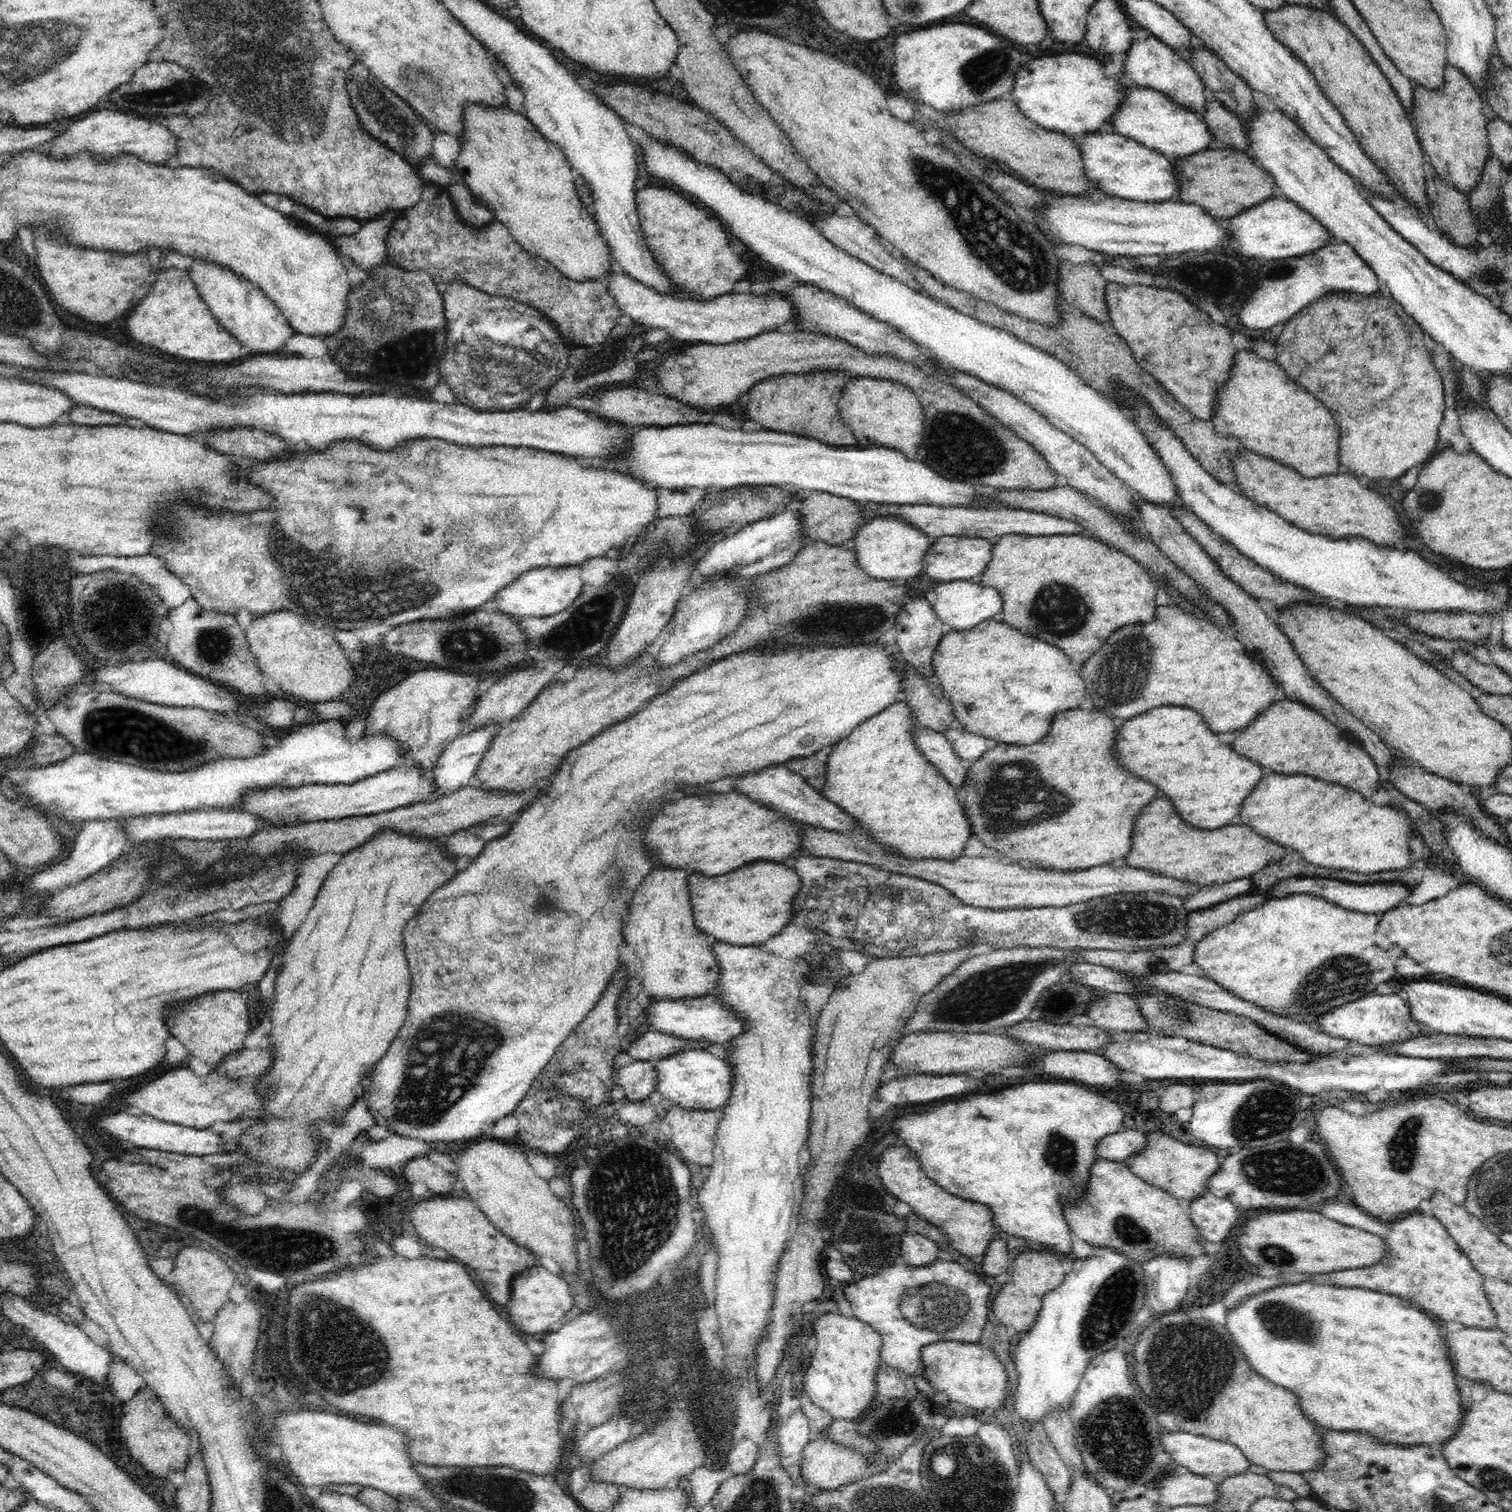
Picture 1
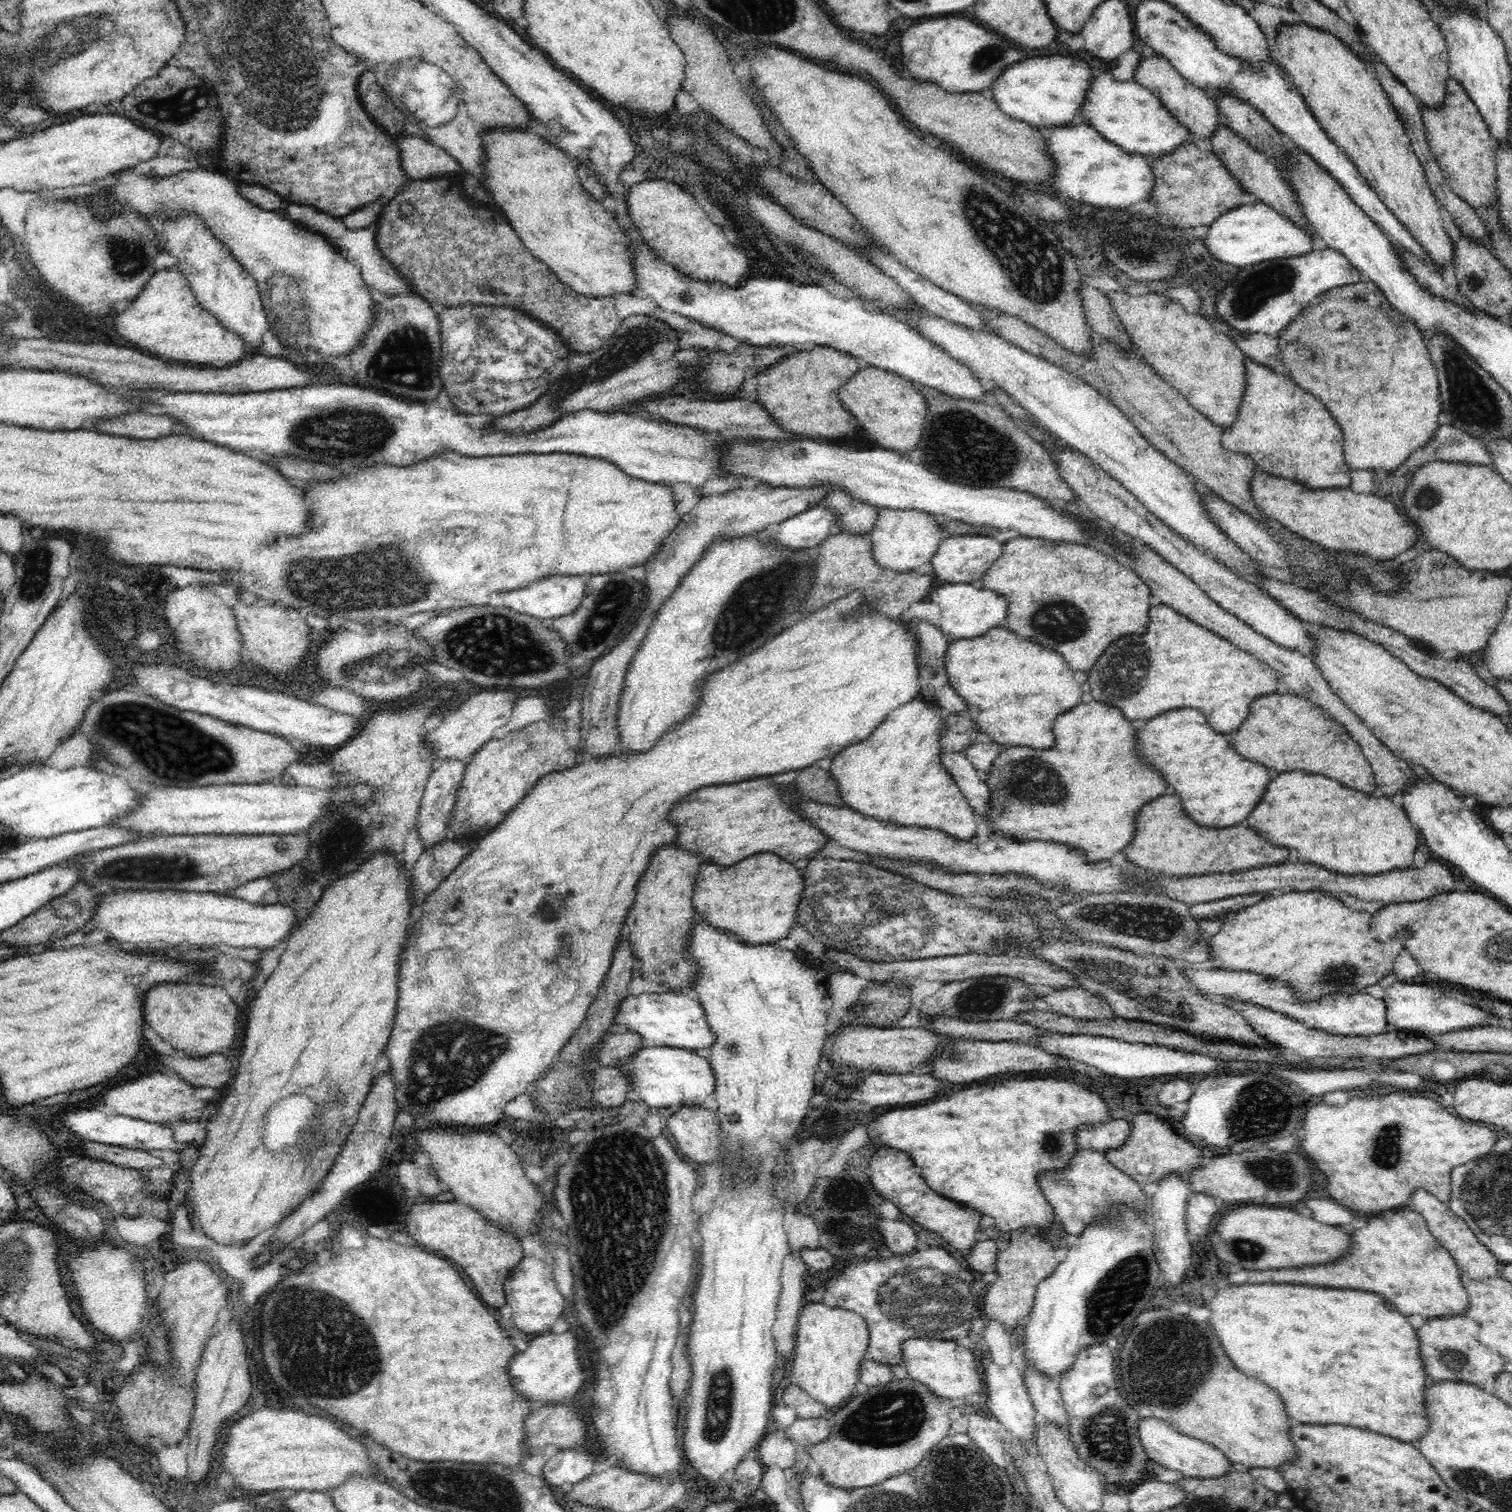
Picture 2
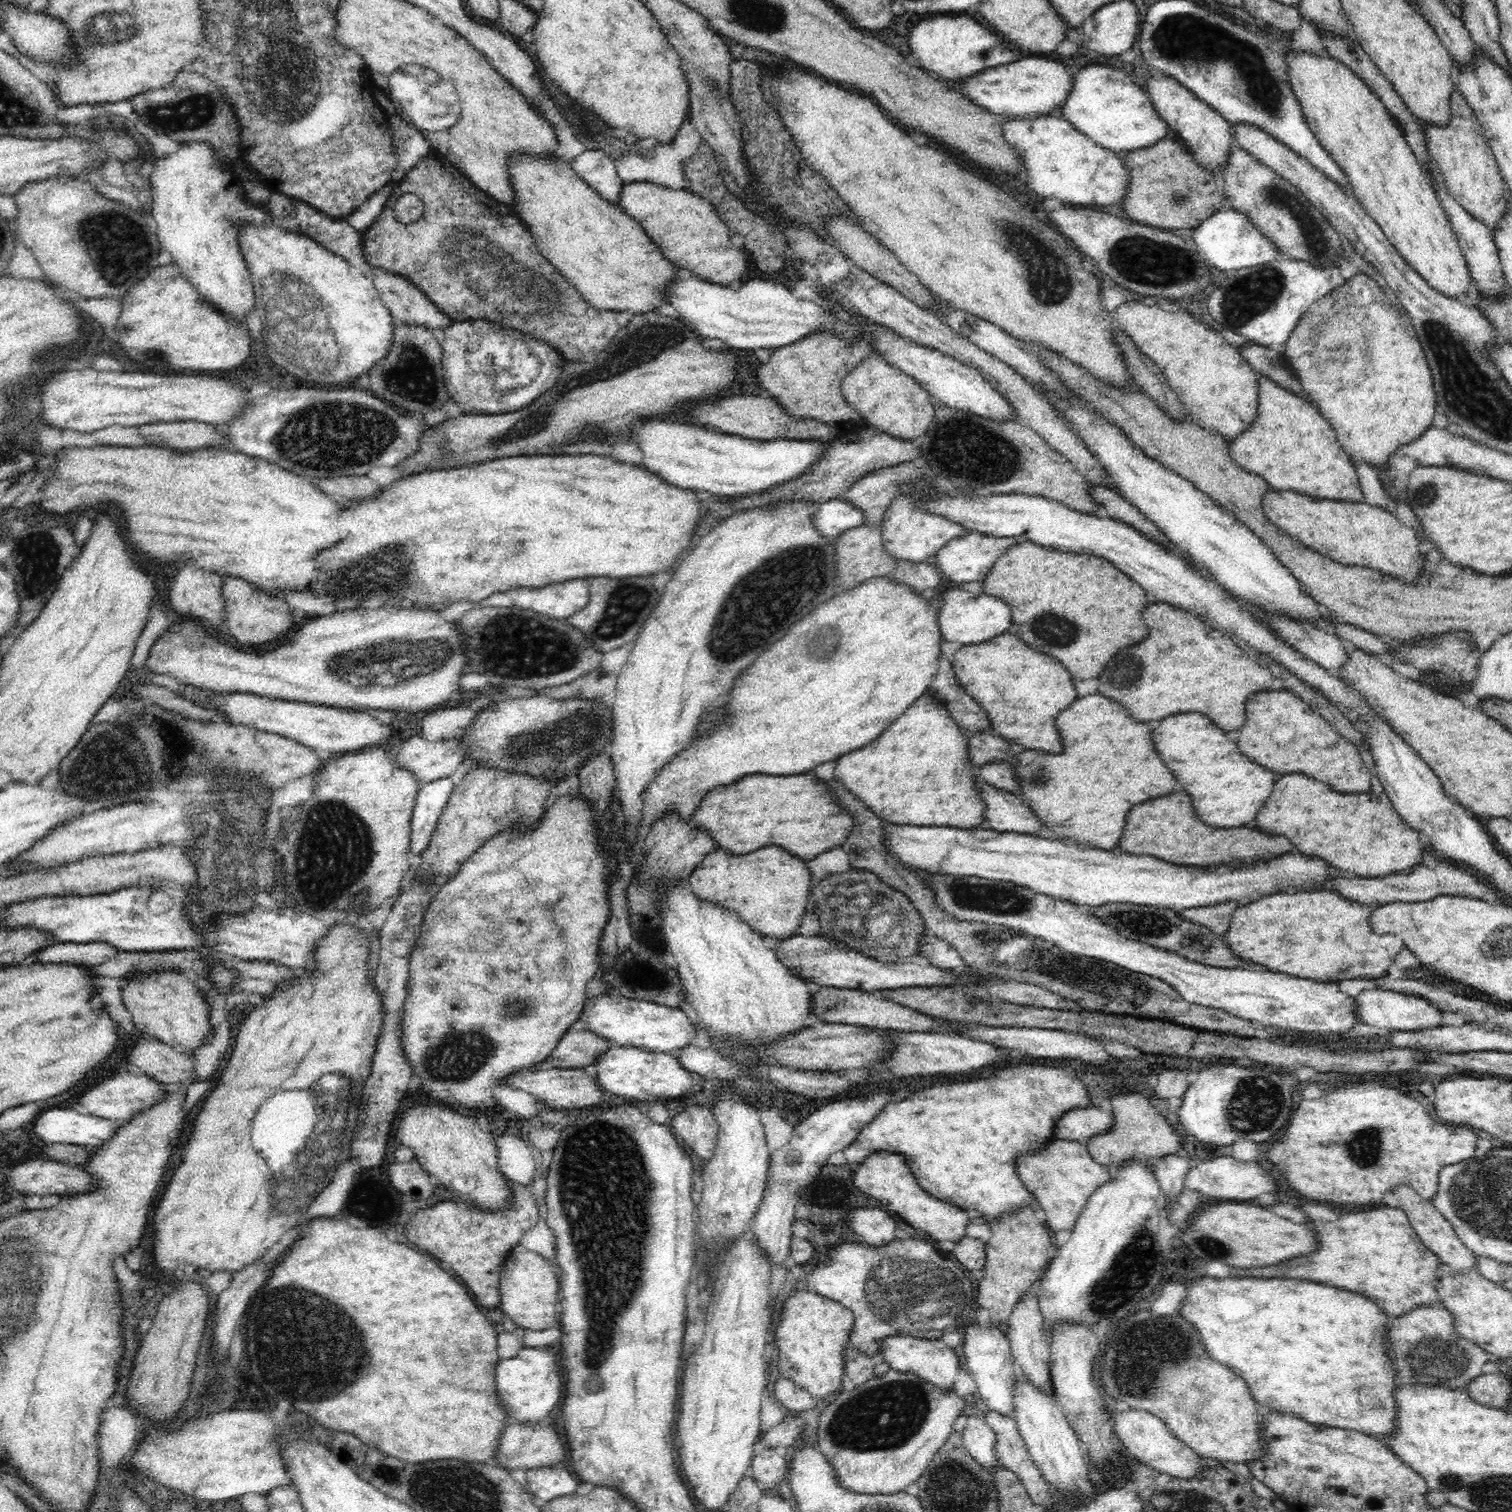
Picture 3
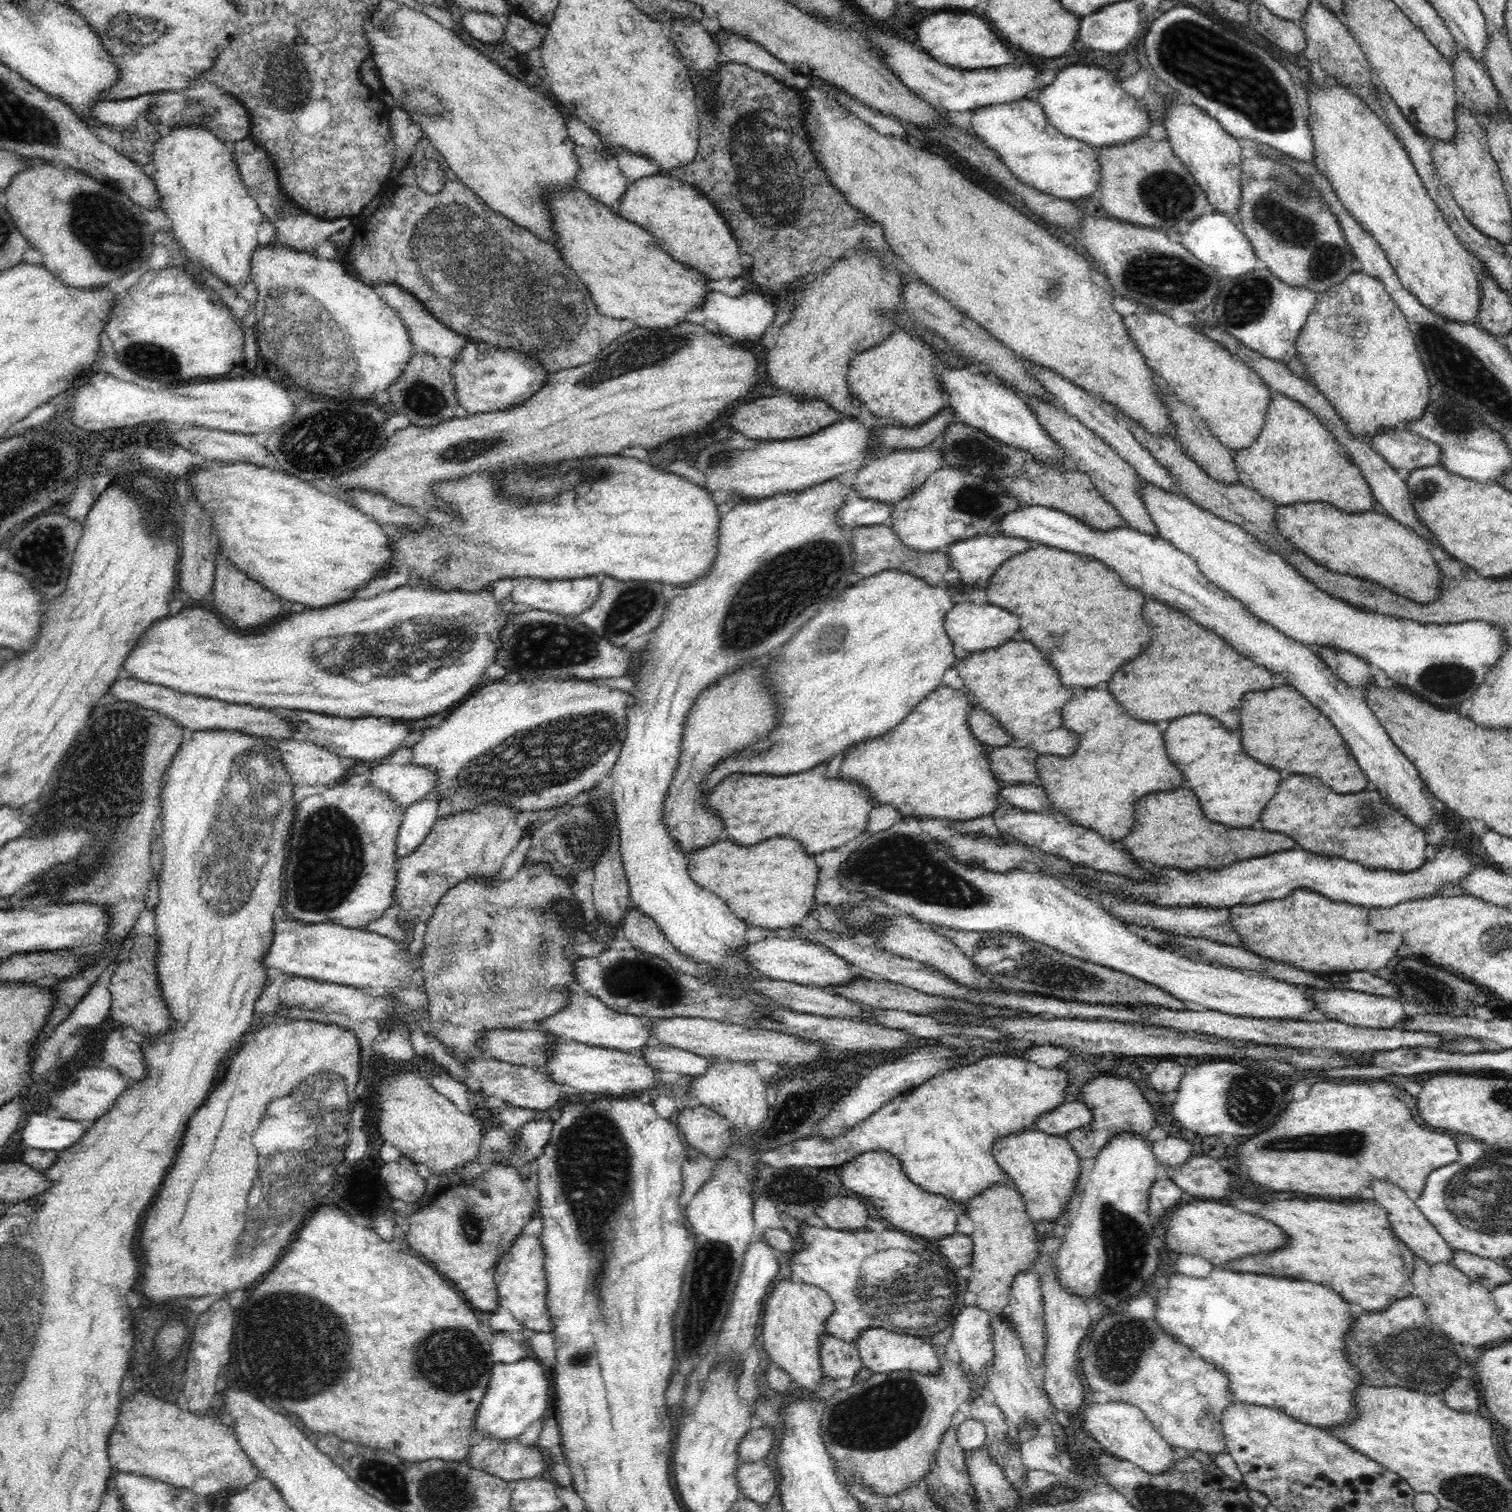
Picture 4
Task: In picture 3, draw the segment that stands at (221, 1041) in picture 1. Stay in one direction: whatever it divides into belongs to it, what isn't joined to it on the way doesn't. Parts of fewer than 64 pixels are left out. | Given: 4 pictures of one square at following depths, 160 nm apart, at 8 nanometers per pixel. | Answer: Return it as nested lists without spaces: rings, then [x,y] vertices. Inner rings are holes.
[[[161,970],[128,977],[128,984],[123,990],[123,1003],[131,1014],[134,1026],[144,1032],[144,1036],[187,1053],[206,1043],[207,1035],[212,1030],[212,1004],[208,1004],[208,998],[202,998],[194,982],[178,972]]]

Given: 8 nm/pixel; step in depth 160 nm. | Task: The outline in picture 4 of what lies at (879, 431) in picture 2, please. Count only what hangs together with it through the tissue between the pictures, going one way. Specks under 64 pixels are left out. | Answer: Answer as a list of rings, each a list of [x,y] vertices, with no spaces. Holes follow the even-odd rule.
[[[895,328],[878,346],[857,354],[849,366],[849,392],[864,403],[878,418],[894,418],[894,426],[916,428],[924,424],[949,404],[949,398],[938,387],[935,367],[940,362],[936,349],[906,329]]]

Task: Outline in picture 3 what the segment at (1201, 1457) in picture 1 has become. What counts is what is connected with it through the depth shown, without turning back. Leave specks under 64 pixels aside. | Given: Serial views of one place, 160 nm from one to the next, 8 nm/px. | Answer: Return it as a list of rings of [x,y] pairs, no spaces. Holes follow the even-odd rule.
[[[1116,1411],[1115,1426],[1120,1441],[1127,1446],[1130,1459],[1136,1458],[1142,1464],[1176,1478],[1189,1479],[1203,1473],[1205,1468],[1200,1461],[1202,1455],[1196,1454],[1191,1447],[1176,1438],[1167,1423],[1158,1415],[1146,1411]]]

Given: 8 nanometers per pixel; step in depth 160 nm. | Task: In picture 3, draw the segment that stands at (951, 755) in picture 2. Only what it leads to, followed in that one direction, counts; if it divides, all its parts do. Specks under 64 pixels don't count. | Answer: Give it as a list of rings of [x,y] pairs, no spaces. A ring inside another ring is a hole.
[[[981,778],[976,780],[976,787],[984,801],[984,818],[995,831],[1005,833],[1032,834],[1059,840],[1047,830],[1041,830],[1039,820],[1025,806],[1024,801],[1014,792],[996,788]]]

